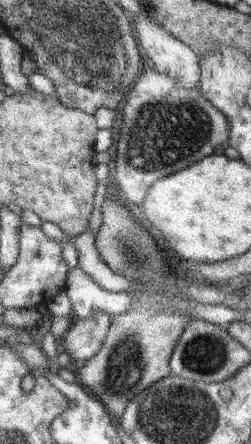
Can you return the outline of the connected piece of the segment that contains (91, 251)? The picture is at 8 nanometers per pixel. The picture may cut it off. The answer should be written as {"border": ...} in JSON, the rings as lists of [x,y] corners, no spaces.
{"border":[[[87,228],[83,234],[71,236],[70,241],[78,252],[78,266],[108,292],[123,292],[129,286],[128,278],[113,272],[101,258],[94,243],[94,235]]]}

